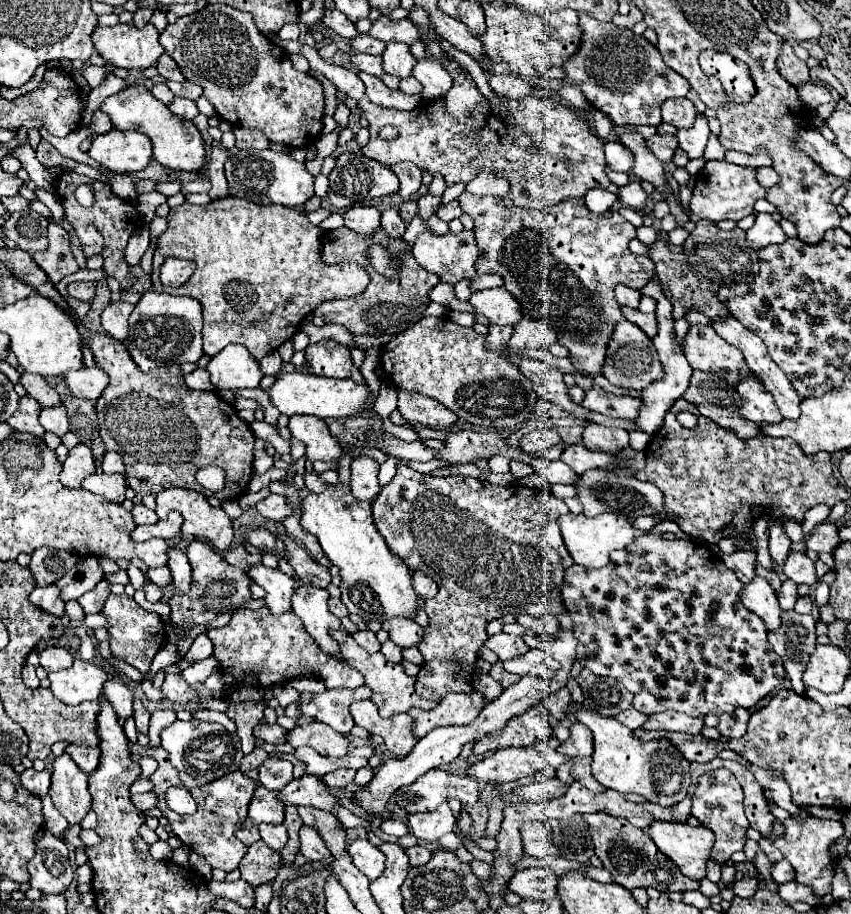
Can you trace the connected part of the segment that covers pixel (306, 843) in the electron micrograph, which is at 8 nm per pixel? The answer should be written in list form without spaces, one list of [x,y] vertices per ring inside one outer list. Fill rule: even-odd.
[[[303,826],[299,830],[299,840],[301,840],[299,852],[307,858],[307,862],[325,862],[331,858],[325,842],[317,834],[317,830],[313,830],[313,826]]]

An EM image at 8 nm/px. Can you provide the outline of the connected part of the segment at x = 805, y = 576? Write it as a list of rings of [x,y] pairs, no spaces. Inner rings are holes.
[[[799,550],[789,552],[785,566],[783,566],[783,574],[789,580],[793,580],[795,584],[807,584],[807,586],[817,584],[813,562],[809,560],[809,556],[805,552],[799,552]]]

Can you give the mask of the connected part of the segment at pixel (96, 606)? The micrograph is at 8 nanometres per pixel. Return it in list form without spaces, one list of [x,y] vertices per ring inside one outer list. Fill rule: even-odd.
[[[101,580],[89,594],[83,594],[77,602],[81,604],[85,614],[95,614],[95,612],[103,610],[107,596],[109,596],[109,584],[105,580]]]

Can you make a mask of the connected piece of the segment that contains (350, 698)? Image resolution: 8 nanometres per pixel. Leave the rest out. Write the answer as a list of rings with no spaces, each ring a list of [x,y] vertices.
[[[367,686],[359,688],[333,688],[325,690],[323,694],[315,694],[309,702],[297,702],[303,716],[309,716],[313,720],[329,724],[333,730],[347,734],[355,726],[349,706],[357,700],[371,698],[371,690]]]

